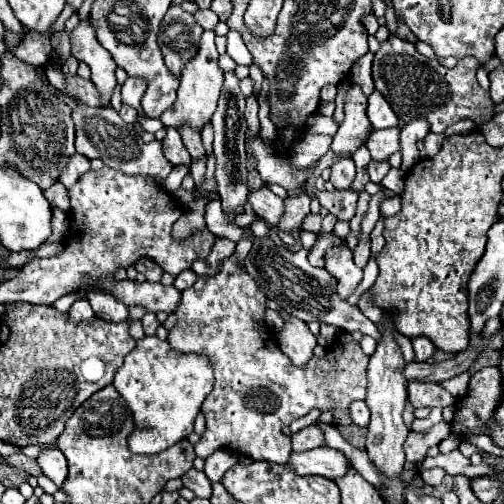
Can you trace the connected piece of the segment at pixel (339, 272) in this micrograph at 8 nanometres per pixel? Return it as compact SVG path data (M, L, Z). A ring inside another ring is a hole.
M332 247L326 255L326 271L338 281L338 295L348 299L362 281L362 269L352 261L352 251L348 247Z

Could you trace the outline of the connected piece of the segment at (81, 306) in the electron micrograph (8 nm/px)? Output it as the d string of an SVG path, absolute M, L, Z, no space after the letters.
M80 299L80 301L76 301L74 305L72 305L72 309L70 309L70 317L78 323L78 321L86 321L86 319L92 319L94 317L94 311L92 311L92 307L90 307L90 303L84 299Z

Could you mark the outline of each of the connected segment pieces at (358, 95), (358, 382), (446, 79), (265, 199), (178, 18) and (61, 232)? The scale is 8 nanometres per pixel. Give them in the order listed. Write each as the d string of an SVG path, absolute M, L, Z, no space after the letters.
M350 83L344 97L344 121L332 139L334 153L354 153L370 135L370 121L366 117L366 95L360 85Z
M244 237L236 245L236 253L222 263L220 275L214 277L198 277L198 281L182 291L182 301L176 309L178 323L168 335L168 343L182 353L206 353L216 375L214 391L206 397L202 405L202 413L206 417L206 431L202 439L194 445L196 457L206 459L216 449L228 449L240 455L248 455L256 461L272 461L272 463L286 463L290 449L290 437L282 433L282 427L290 425L294 419L304 417L312 409L332 411L334 425L346 427L352 425L348 415L348 407L356 399L366 397L366 365L368 357L362 353L360 343L352 339L352 333L340 331L332 347L326 349L326 355L312 357L304 367L296 367L284 353L278 353L276 347L276 333L264 323L264 309L266 309L266 295L258 289L252 277L236 267L236 261L246 259L252 247L250 237Z
M390 37L380 45L378 53L374 55L372 79L376 89L390 103L400 121L408 123L412 119L426 119L434 133L442 133L452 123L468 117L476 125L492 119L496 103L492 103L488 91L482 91L476 81L478 65L480 63L476 59L464 57L452 69L448 69L442 67L436 59L422 57L412 43L402 41L400 37Z
M262 187L258 191L252 191L248 201L258 217L262 217L268 225L278 227L278 221L284 215L284 199L282 197L276 197L268 187Z
M172 3L160 23L158 43L164 55L164 61L172 75L180 77L182 65L196 55L202 27L194 21L192 13L186 13L182 5Z
M52 205L52 233L46 239L46 243L58 243L64 239L68 231L68 215L64 211L60 211L58 207Z

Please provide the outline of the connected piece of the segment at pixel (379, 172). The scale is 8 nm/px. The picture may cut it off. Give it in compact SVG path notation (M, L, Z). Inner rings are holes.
M370 161L366 171L368 171L372 183L380 183L384 179L384 175L390 171L390 163L388 161L382 161L382 163L380 161Z

